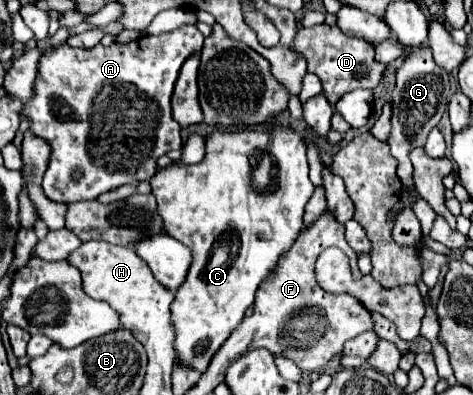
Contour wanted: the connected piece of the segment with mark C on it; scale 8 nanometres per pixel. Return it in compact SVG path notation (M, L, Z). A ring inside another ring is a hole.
M275 125L273 129L245 129L245 131L233 131L233 133L227 133L227 131L213 131L207 139L205 139L205 159L197 165L189 165L189 167L167 167L167 169L161 169L157 171L153 177L151 177L151 187L153 187L153 195L157 199L157 213L159 217L163 219L163 231L171 237L175 237L177 241L181 241L183 245L187 245L193 253L193 261L191 261L191 267L187 271L187 279L185 283L179 287L177 291L177 299L173 301L171 305L171 313L173 313L173 323L177 325L177 337L175 337L175 353L179 355L179 359L185 363L185 365L191 365L199 371L205 371L213 353L223 345L223 341L229 337L229 333L239 325L239 321L243 319L245 315L245 309L253 305L253 299L255 299L255 291L257 287L261 285L261 281L269 275L269 271L275 267L277 259L281 257L281 253L285 253L289 249L289 245L295 241L297 233L303 229L303 209L313 193L313 183L309 181L309 165L307 165L307 145L301 137L299 131L295 131L293 127L285 127L285 125ZM255 153L269 153L277 159L277 167L279 167L279 182L273 193L267 193L267 195L259 195L259 193L253 193L253 185L251 185L251 157Z

